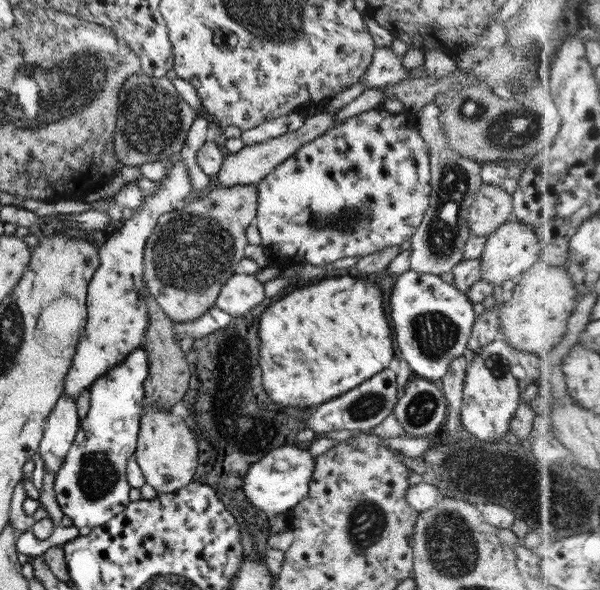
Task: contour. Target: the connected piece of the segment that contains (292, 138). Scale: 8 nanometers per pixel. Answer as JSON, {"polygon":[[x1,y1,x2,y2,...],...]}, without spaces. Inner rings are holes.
{"polygon":[[320,110,319,112,306,115,302,126,295,131,281,134,277,138,262,142,253,146,243,147,236,154,228,154,221,162,220,170,216,177,222,187,234,185,256,184,262,177,269,173,278,163,292,155,298,148,311,142,316,136,320,136,325,130,333,126,335,111,331,113]]}

